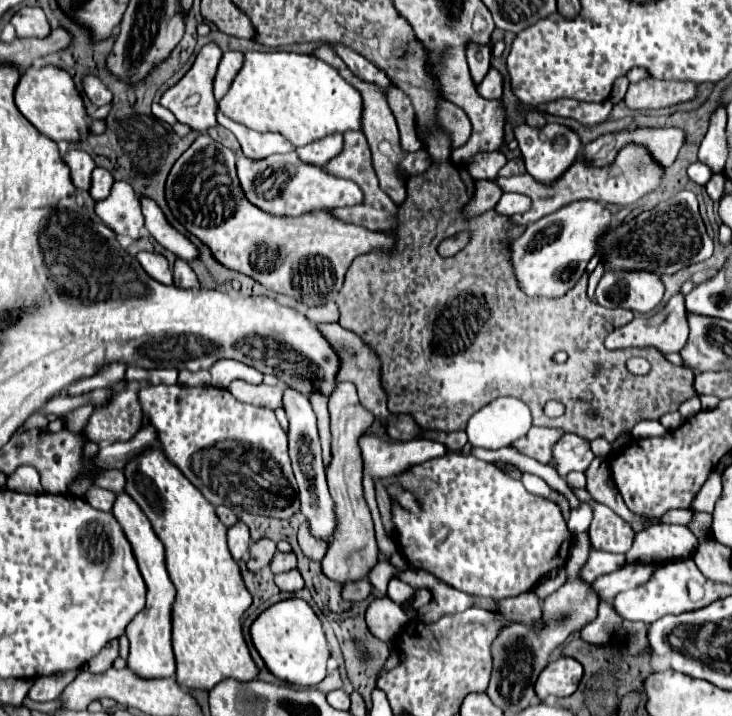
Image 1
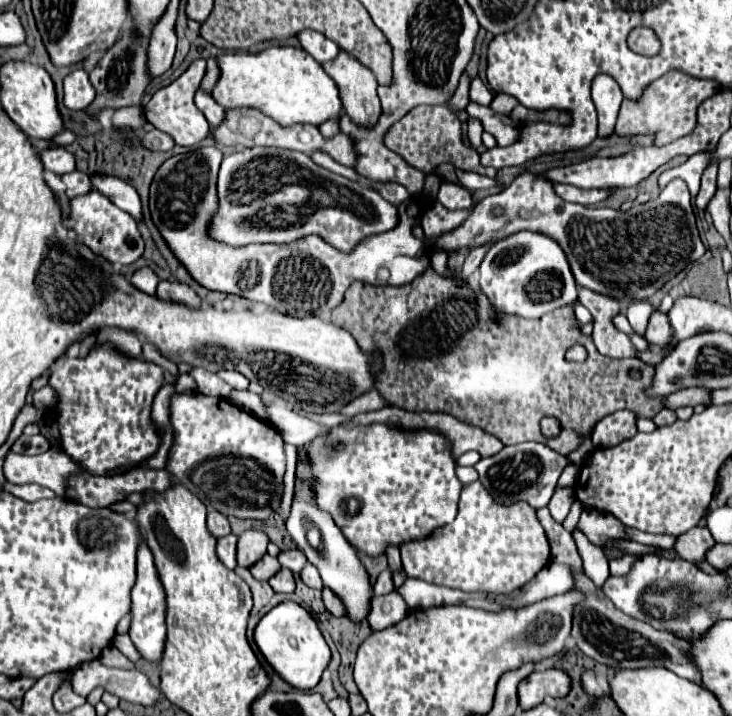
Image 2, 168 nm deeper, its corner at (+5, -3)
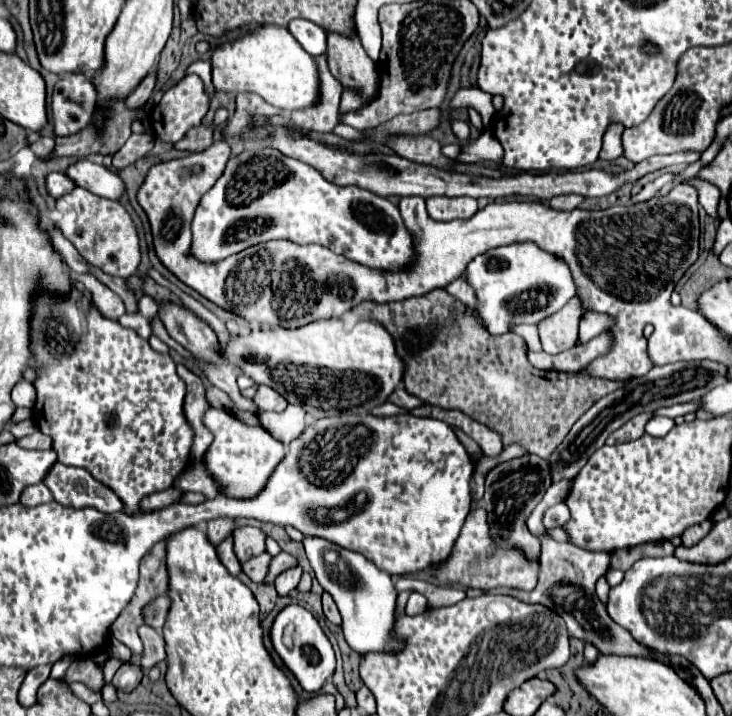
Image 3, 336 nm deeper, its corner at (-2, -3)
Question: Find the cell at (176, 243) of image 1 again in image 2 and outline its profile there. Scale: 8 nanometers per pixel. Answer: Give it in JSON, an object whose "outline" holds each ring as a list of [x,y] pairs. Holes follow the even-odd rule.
{"outline":[[[95,173],[95,175],[89,175],[89,179],[93,189],[103,193],[109,201],[113,201],[113,205],[117,205],[119,209],[127,211],[131,217],[141,221],[141,201],[137,191],[129,183],[107,173]]]}

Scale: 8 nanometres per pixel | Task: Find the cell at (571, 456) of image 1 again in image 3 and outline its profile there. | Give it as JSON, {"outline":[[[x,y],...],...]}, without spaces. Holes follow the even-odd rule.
{"outline":[[[522,455],[514,457],[512,461],[504,461],[488,471],[486,475],[486,493],[484,493],[484,507],[488,511],[492,537],[496,541],[502,541],[502,545],[508,547],[522,547],[528,557],[540,555],[540,541],[528,531],[526,519],[532,513],[532,509],[542,501],[544,491],[550,487],[552,473],[546,459],[538,455]]]}

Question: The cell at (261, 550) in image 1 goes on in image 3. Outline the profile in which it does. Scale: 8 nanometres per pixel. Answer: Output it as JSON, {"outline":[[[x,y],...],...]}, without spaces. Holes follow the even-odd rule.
{"outline":[[[236,527],[232,537],[234,537],[234,551],[240,563],[266,551],[266,533],[258,527]]]}

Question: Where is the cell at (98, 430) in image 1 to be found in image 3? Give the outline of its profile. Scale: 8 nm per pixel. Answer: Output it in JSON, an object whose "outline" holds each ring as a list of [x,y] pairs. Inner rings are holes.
{"outline":[[[76,289],[68,299],[42,295],[42,301],[36,303],[32,353],[38,369],[34,419],[40,431],[52,437],[52,449],[58,453],[60,463],[88,469],[92,477],[116,491],[128,513],[140,509],[138,503],[144,495],[172,487],[176,475],[188,463],[194,433],[182,413],[186,385],[176,375],[176,363],[168,353],[156,353],[132,329],[102,317],[94,305],[82,301],[82,293],[76,293]]]}

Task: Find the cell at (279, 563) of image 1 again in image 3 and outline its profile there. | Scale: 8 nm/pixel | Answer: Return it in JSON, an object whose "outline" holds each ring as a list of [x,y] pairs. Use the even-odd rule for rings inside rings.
{"outline":[[[262,553],[258,557],[248,559],[246,563],[242,563],[242,571],[254,581],[254,583],[262,583],[268,575],[268,567],[270,567],[272,555],[270,553]]]}

